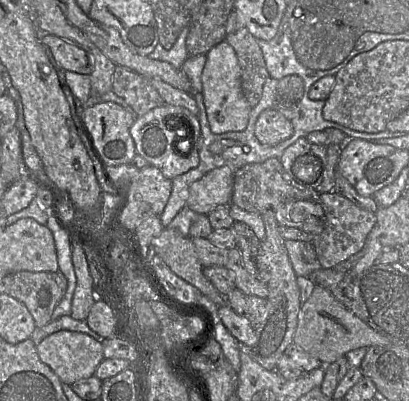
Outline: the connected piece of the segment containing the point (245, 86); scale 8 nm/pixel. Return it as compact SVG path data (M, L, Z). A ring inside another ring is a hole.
M246 27L228 34L225 40L234 48L241 69L241 87L251 107L262 97L263 86L269 77L257 39Z

